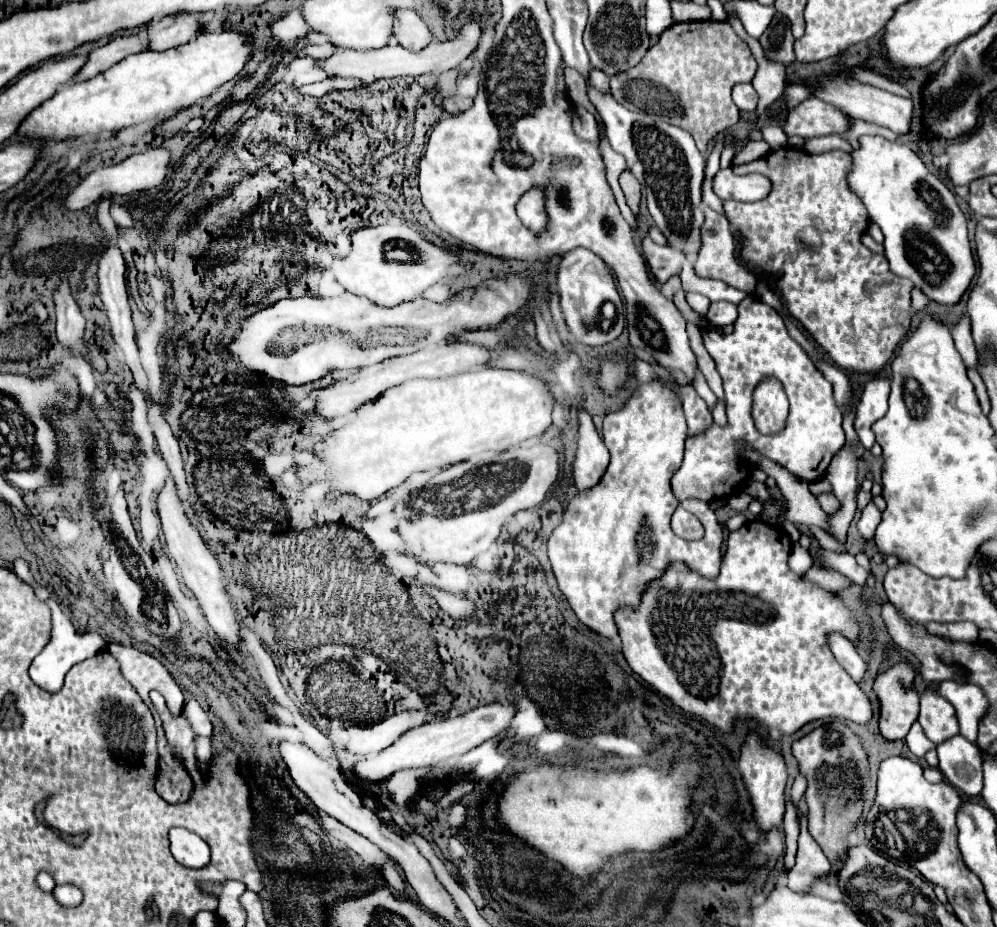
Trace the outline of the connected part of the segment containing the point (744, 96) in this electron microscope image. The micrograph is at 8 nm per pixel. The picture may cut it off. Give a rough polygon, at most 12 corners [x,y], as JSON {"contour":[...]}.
{"contour":[[752,84],[732,88],[734,104],[744,112],[756,110],[758,96]]}

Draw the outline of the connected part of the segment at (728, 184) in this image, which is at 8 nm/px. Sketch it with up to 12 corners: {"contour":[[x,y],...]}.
{"contour":[[720,168],[712,190],[722,200],[758,202],[770,192],[764,174]]}

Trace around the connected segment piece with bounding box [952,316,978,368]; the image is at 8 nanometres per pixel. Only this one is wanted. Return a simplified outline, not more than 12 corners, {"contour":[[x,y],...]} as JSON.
{"contour":[[968,316],[952,328],[956,350],[968,368],[976,368],[978,354]]}

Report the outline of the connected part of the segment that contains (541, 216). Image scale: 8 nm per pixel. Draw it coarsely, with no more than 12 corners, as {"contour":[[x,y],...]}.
{"contour":[[530,188],[516,206],[530,232],[548,226],[546,190]]}

